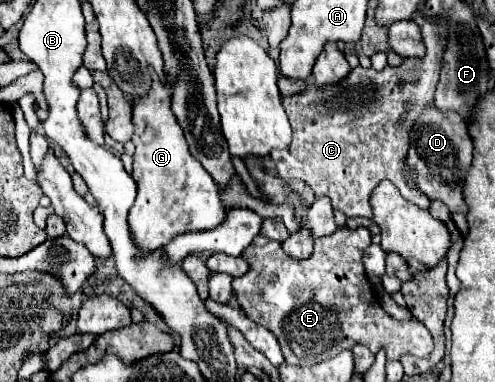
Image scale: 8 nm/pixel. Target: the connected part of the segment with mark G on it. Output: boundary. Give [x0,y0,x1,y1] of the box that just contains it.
[129,73,227,253]

